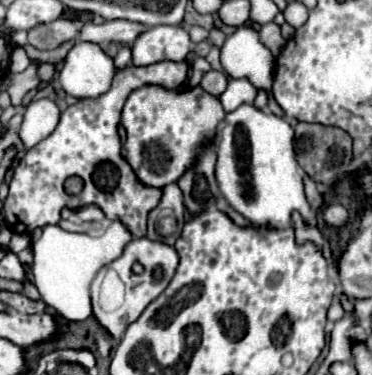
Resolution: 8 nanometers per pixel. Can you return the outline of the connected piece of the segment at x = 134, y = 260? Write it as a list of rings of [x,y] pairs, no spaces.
[[[135,238],[127,244],[125,252],[121,258],[113,260],[107,268],[113,268],[123,286],[125,286],[125,292],[123,292],[123,300],[119,306],[109,306],[101,296],[93,296],[91,294],[91,300],[93,300],[93,316],[95,320],[115,338],[115,340],[121,340],[127,326],[133,324],[133,320],[137,320],[137,316],[141,316],[141,312],[167,288],[169,280],[175,276],[175,270],[177,270],[177,264],[179,264],[179,256],[177,256],[177,250],[173,246],[167,246],[163,242],[151,242],[149,238]]]

